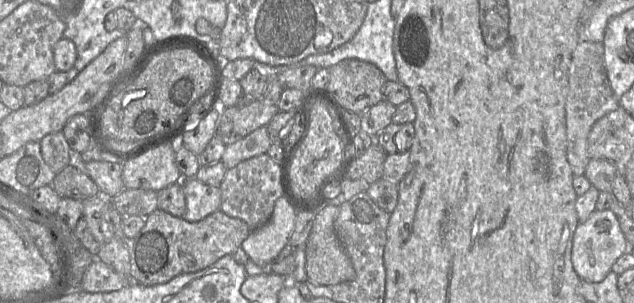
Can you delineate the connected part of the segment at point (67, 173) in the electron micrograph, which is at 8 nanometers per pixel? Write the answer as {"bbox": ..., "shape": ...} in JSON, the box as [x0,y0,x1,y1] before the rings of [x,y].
{"bbox":[50,163,100,201],"shape":[[[70,163],[56,173],[50,186],[60,198],[84,201],[100,193],[96,183],[83,170],[81,163]]]}

